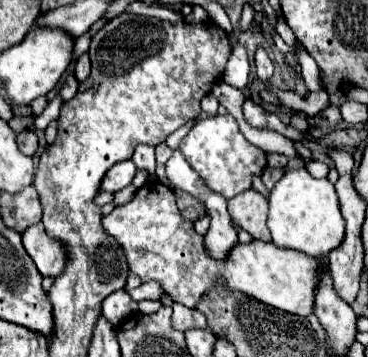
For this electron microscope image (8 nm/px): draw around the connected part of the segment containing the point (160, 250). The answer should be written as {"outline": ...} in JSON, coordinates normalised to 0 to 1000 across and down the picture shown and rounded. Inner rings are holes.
{"outline":[[[399,510],[394,521],[383,521],[356,566],[318,577],[296,605],[280,611],[280,639],[318,667],[334,700],[345,700],[345,734],[356,762],[372,768],[383,790],[432,790],[448,824],[465,829],[470,846],[530,863],[573,807],[606,796],[606,807],[628,818],[660,818],[715,852],[731,852],[758,868],[780,868],[807,885],[840,885],[851,874],[845,824],[856,818],[856,779],[845,779],[845,756],[856,756],[856,723],[829,711],[802,711],[796,700],[758,700],[742,678],[682,672],[677,683],[644,678],[611,728],[584,728],[563,711],[557,661],[535,655],[524,622],[492,599],[476,538],[438,510],[421,515]]]}

